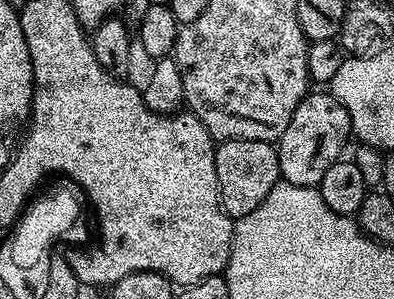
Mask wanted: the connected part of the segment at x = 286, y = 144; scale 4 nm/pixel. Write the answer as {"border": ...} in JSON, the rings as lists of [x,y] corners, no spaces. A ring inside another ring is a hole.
{"border":[[[332,93],[313,94],[306,94],[302,99],[291,117],[291,125],[287,125],[276,144],[281,179],[304,187],[317,187],[323,173],[327,173],[327,169],[331,169],[331,165],[342,158],[341,150],[345,142],[351,139],[353,129],[347,109]]]}

